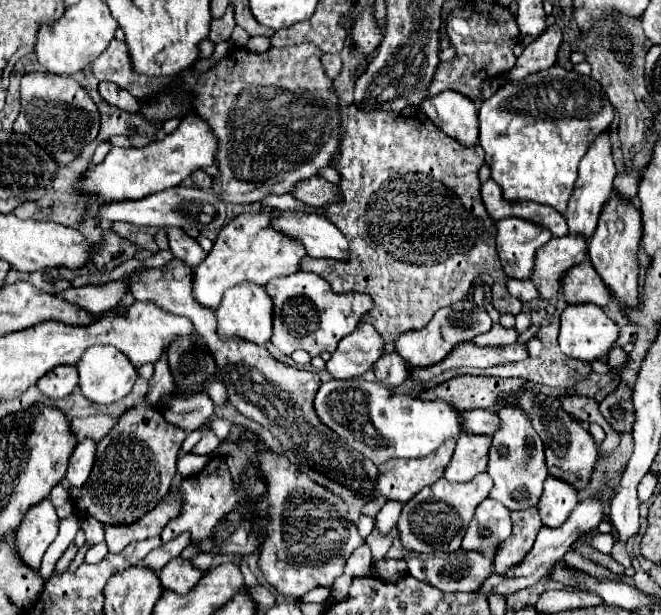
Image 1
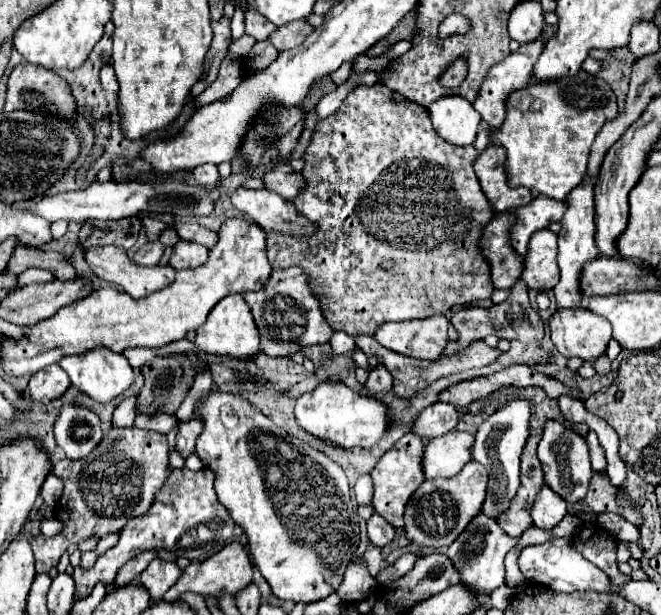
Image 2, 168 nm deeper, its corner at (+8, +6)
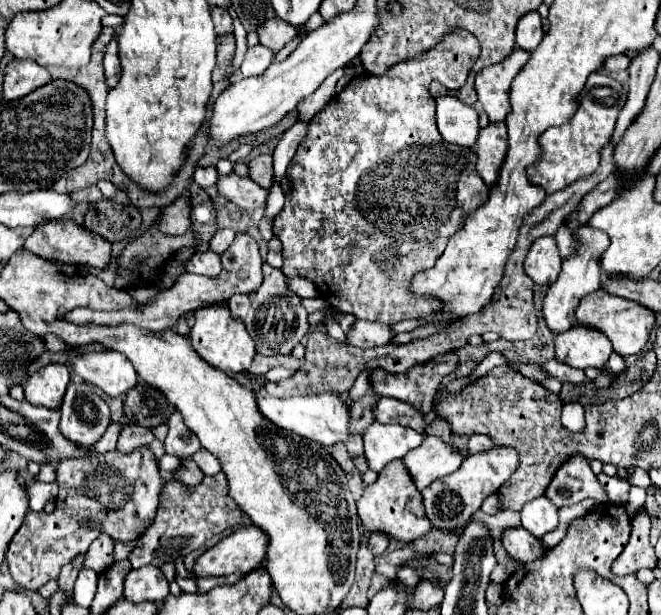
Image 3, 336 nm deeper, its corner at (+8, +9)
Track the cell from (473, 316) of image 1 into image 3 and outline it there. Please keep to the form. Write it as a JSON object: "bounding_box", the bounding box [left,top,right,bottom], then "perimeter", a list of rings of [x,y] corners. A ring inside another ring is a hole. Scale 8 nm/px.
{"bounding_box":[346,321,394,349],"perimeter":[[[356,321],[354,327],[346,333],[348,343],[360,349],[370,349],[378,345],[388,345],[394,339],[394,331],[388,323],[372,323],[372,321]]]}

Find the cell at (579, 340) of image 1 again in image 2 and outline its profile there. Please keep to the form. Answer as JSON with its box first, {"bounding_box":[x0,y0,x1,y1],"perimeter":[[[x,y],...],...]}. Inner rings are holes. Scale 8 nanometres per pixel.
{"bounding_box":[550,308,612,362],"perimeter":[[[588,308],[558,310],[550,318],[550,332],[556,350],[566,358],[580,358],[594,362],[606,354],[612,338],[612,328],[606,318],[590,312]]]}

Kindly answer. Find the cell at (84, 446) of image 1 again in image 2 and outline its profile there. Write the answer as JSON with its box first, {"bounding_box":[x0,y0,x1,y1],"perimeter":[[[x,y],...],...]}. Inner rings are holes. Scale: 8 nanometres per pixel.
{"bounding_box":[54,404,102,460],"perimeter":[[[64,404],[54,424],[54,436],[70,460],[84,458],[102,440],[100,418],[86,406]]]}

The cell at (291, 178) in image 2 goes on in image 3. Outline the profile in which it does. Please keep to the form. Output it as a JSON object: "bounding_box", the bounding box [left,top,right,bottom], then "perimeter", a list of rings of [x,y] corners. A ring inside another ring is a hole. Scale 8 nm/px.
{"bounding_box":[248,155,276,189],"perimeter":[[[258,155],[248,163],[250,169],[250,177],[252,181],[256,181],[260,187],[270,189],[272,183],[276,183],[274,171],[272,171],[272,157],[270,155]]]}

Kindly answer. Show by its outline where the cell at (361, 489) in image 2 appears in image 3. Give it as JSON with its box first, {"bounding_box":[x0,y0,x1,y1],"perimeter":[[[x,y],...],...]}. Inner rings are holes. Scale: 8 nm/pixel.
{"bounding_box":[364,423,424,471],"perimeter":[[[372,423],[364,431],[364,455],[368,469],[382,471],[392,459],[404,457],[410,449],[418,447],[424,441],[420,433],[402,425],[382,425]]]}

